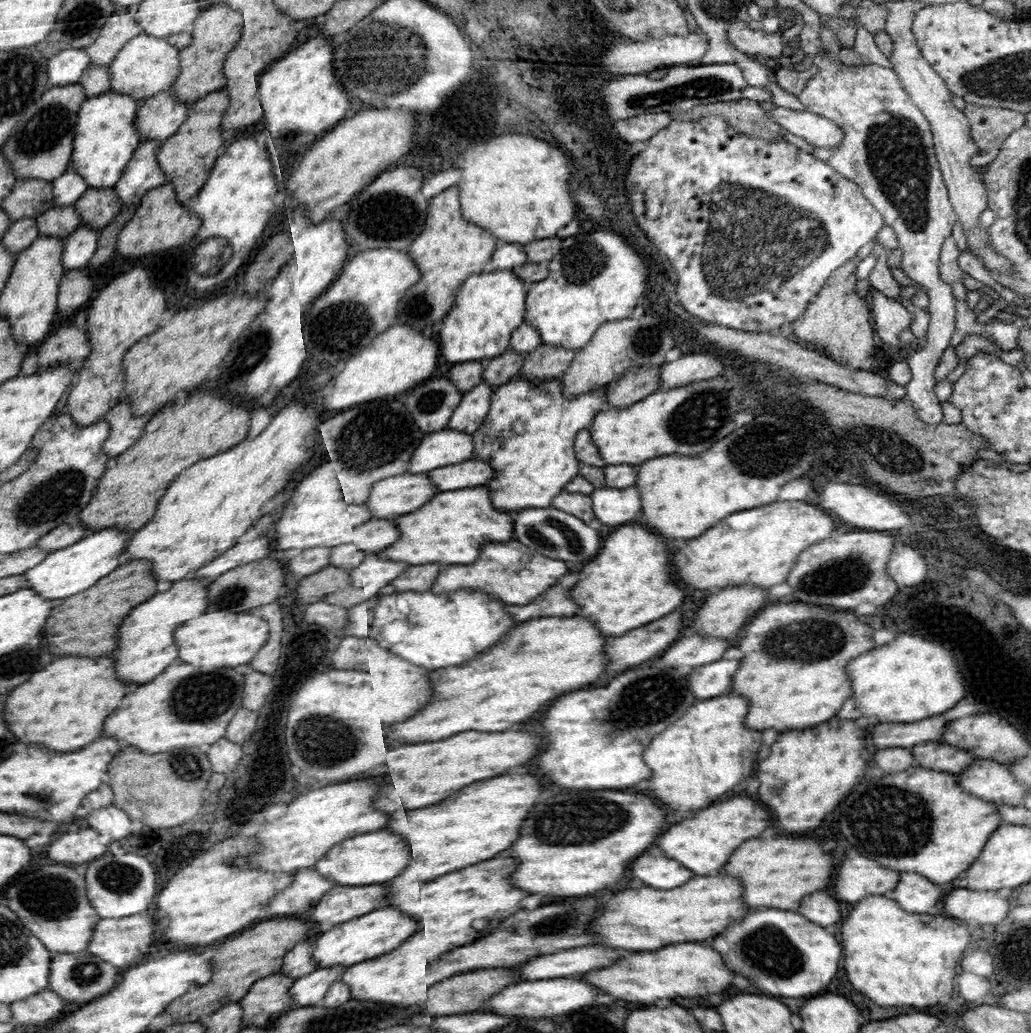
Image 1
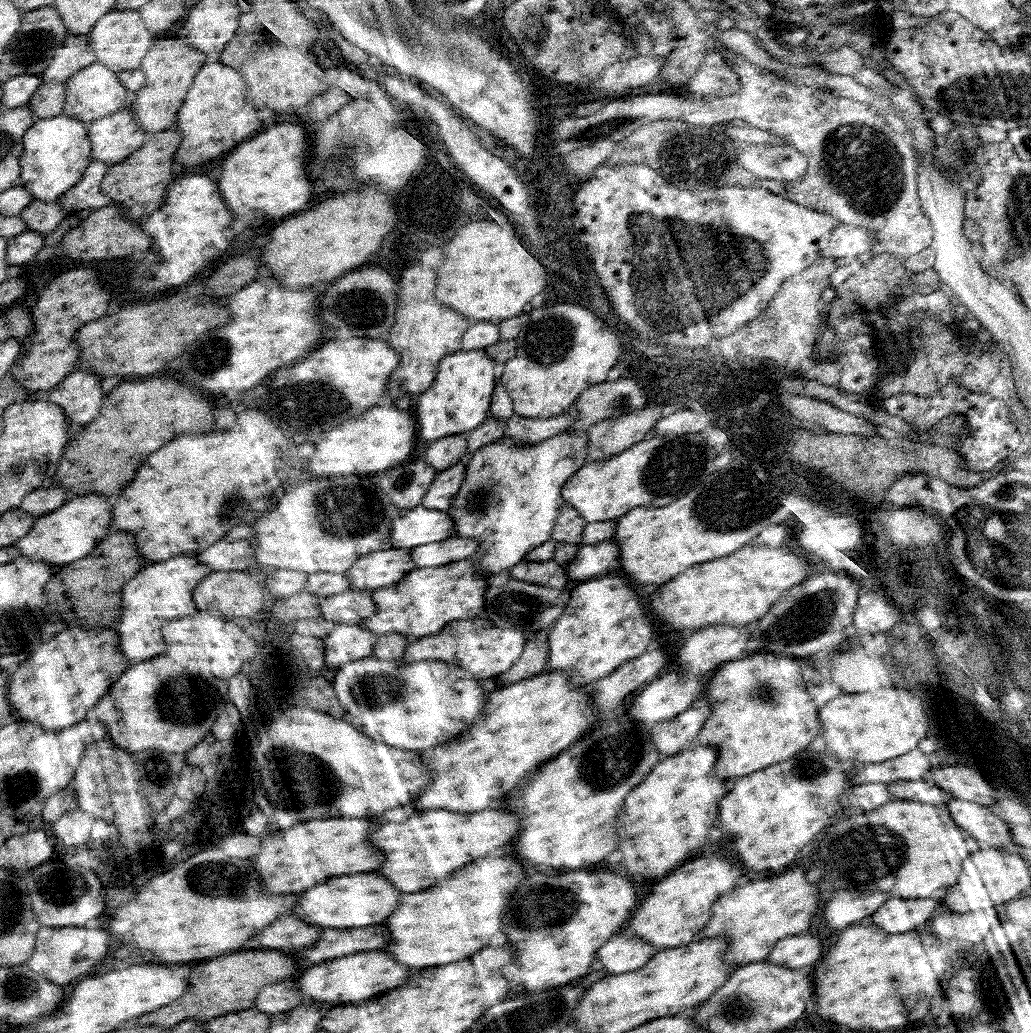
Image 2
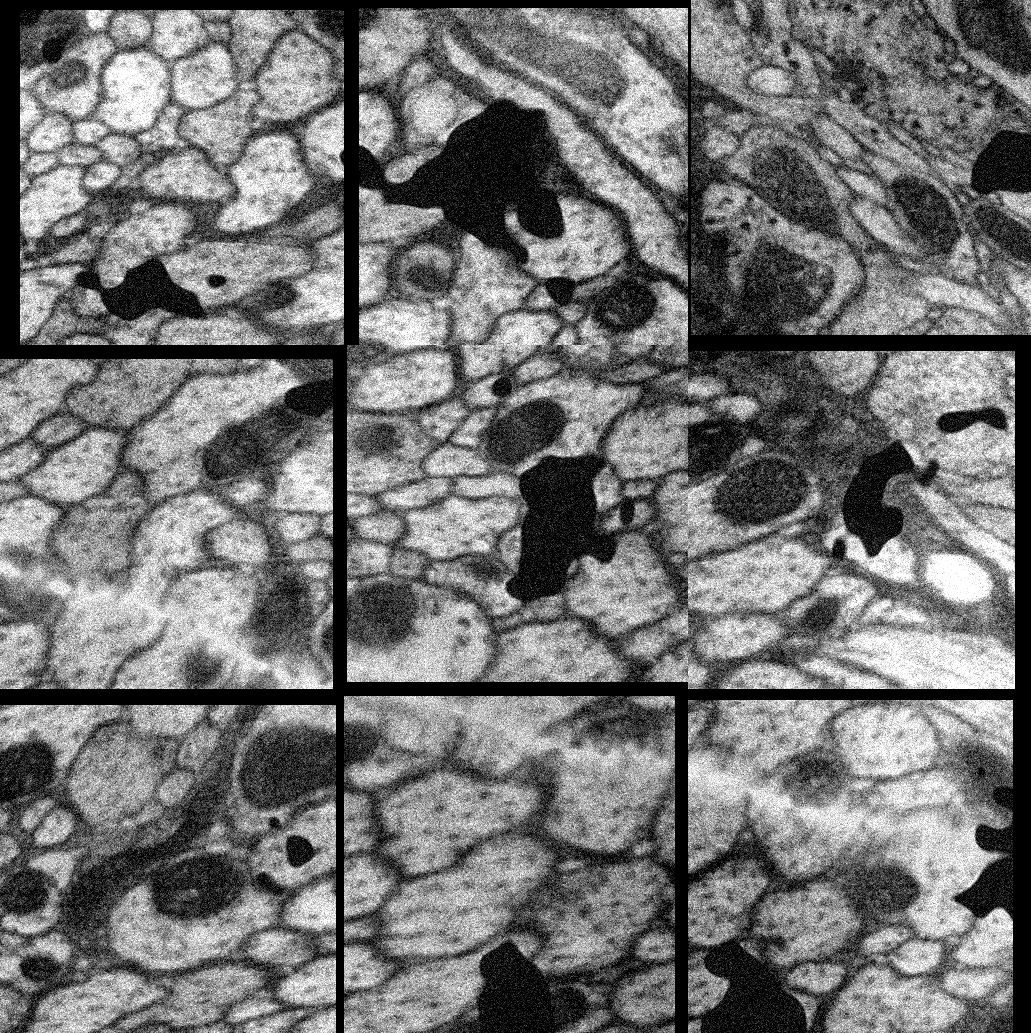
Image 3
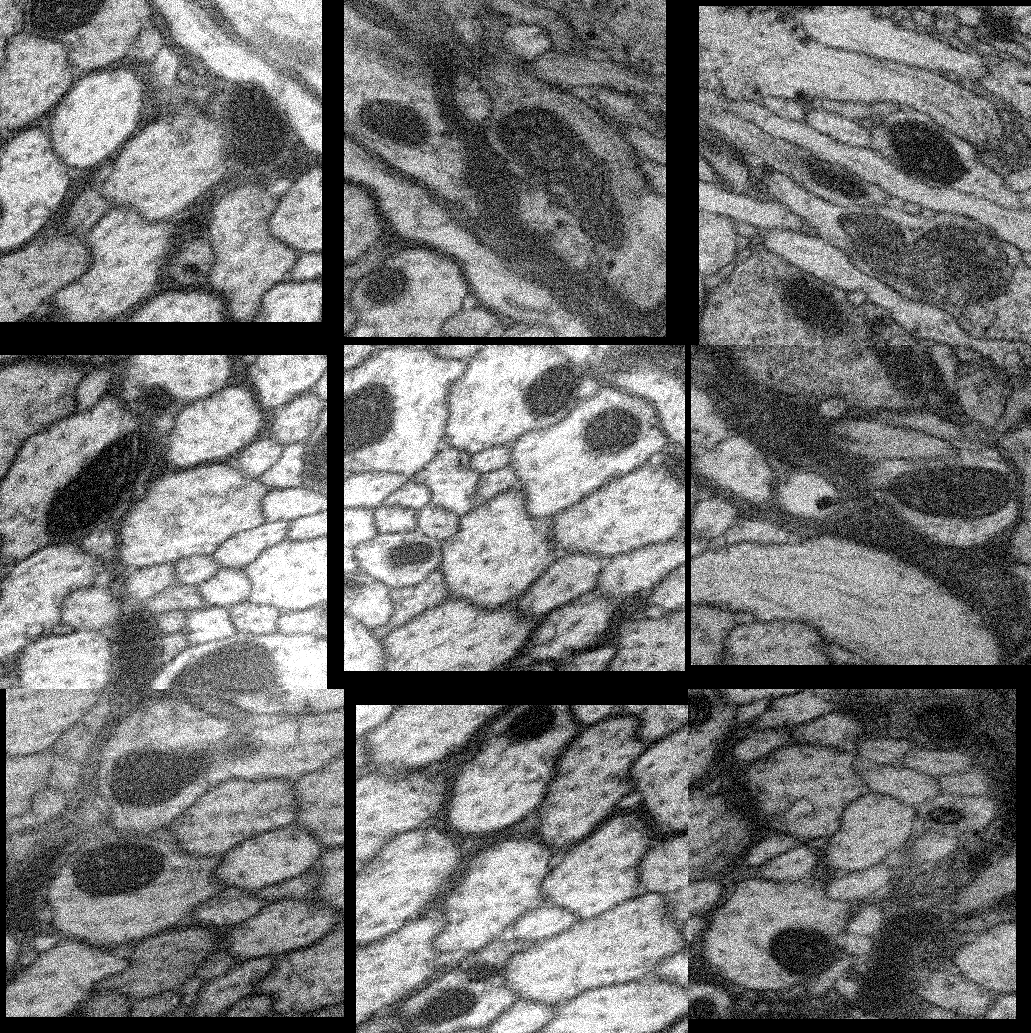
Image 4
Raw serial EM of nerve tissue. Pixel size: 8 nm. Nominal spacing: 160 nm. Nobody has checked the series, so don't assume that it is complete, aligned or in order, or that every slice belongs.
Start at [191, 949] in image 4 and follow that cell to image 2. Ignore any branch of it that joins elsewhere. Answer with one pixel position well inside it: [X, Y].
[221, 986]

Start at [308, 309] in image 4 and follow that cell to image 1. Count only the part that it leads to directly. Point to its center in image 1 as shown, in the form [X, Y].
[487, 309]

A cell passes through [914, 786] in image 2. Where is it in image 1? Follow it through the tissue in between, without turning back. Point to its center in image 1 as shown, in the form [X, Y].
[943, 757]

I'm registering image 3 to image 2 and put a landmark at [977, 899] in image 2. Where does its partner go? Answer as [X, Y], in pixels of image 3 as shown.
[974, 952]

